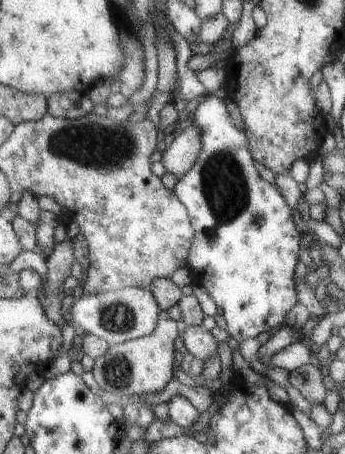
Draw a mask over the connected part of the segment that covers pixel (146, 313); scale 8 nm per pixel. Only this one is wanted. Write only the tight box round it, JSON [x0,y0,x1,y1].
[71,287,160,345]

